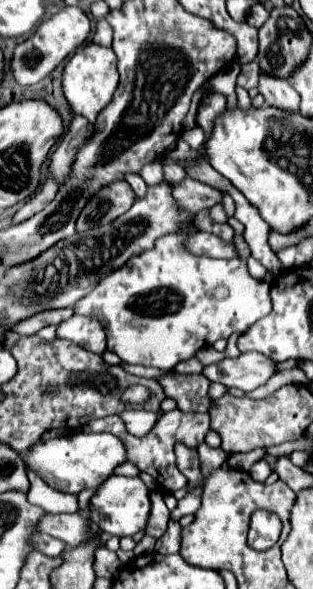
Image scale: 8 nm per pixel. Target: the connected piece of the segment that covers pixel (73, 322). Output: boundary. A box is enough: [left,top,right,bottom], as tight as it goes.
[57,313,105,353]

